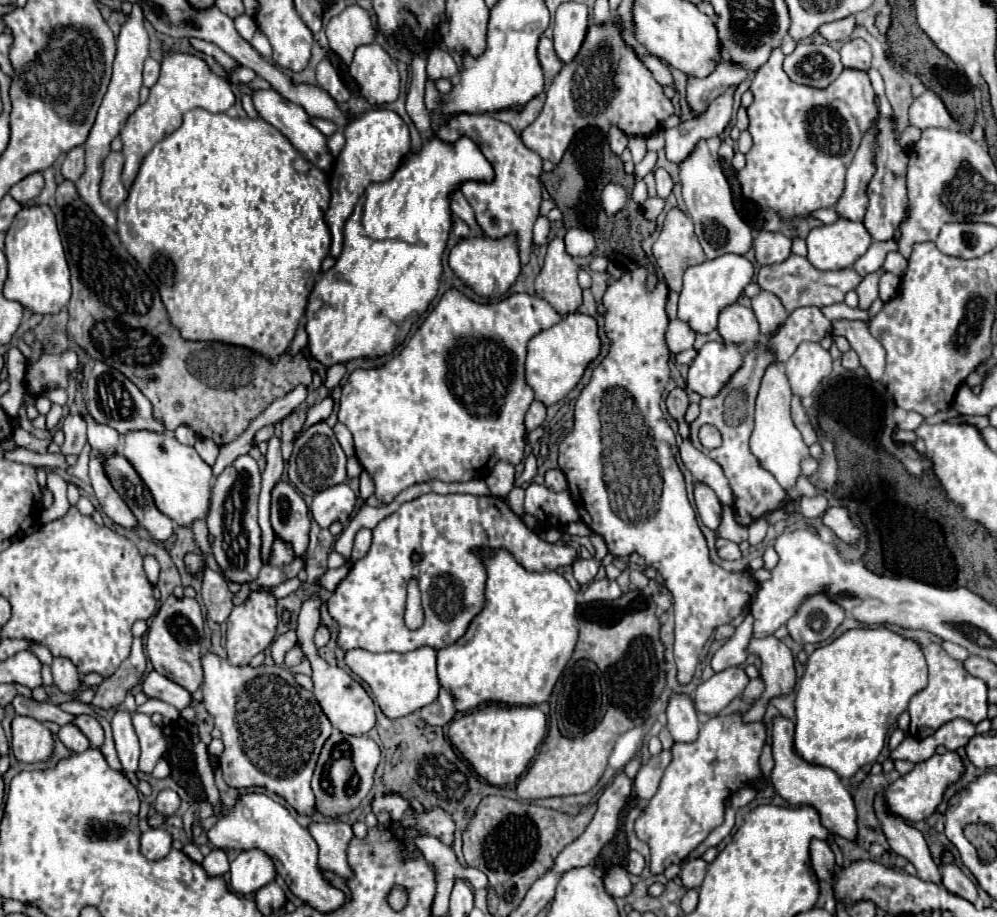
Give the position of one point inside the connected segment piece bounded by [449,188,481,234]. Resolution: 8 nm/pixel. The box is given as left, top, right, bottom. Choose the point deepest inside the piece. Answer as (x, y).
(459, 206)

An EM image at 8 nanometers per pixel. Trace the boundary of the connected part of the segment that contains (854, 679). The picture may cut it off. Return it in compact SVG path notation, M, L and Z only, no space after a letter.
M869 626L853 628L835 638L831 644L819 646L807 658L807 670L797 686L797 720L795 720L795 750L797 754L819 766L835 770L841 780L849 780L859 768L873 762L883 744L889 728L895 724L901 712L907 710L907 704L913 694L917 694L927 684L927 662L923 648L901 634L889 630L887 626Z

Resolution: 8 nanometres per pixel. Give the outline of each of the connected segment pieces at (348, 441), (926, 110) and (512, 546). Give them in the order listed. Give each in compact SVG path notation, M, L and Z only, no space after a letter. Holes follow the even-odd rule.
M337 422L337 424L333 426L333 430L335 430L335 436L337 436L341 448L345 450L345 454L347 454L347 456L353 456L353 454L355 454L355 448L353 448L353 436L351 436L351 432L345 428L345 424Z
M927 90L925 94L917 96L909 108L909 122L921 130L925 128L953 128L955 120L945 108L943 100Z
M423 494L411 502L405 502L397 512L393 512L391 516L383 518L375 528L373 528L373 544L371 544L371 550L367 552L365 558L361 558L359 562L353 564L353 568L349 570L347 578L339 582L339 586L335 588L333 596L329 598L329 614L339 622L339 638L337 638L337 644L339 648L343 650L355 650L355 648L363 648L367 652L411 652L411 650L417 650L421 646L431 646L435 650L439 648L447 648L449 644L455 644L469 628L469 624L473 622L473 618L483 610L485 606L485 582L487 582L487 570L485 570L485 564L483 564L483 550L497 550L497 548L505 548L507 552L511 552L515 556L515 560L529 572L551 572L551 570L557 570L557 568L565 568L565 566L571 566L575 560L577 560L577 550L571 548L571 546L561 546L561 544L549 544L545 540L541 540L535 532L531 532L523 520L513 514L513 510L507 506L507 502L503 498L497 498L497 496L473 496L473 494L447 494L447 496L441 496L441 494ZM413 554L419 554L419 562L413 560ZM415 578L419 582L419 588L421 588L421 604L423 604L423 612L425 612L425 622L421 628L417 630L409 630L403 622L403 614L405 614L405 600L407 600L407 582Z

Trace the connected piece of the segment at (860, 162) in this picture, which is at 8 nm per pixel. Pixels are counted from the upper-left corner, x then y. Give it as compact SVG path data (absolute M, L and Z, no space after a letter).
M875 126L869 128L869 132L863 136L863 142L853 158L853 164L847 170L847 180L845 180L845 190L837 204L833 206L837 216L847 218L847 220L863 220L865 208L867 208L867 182L873 176L873 136L875 136Z

